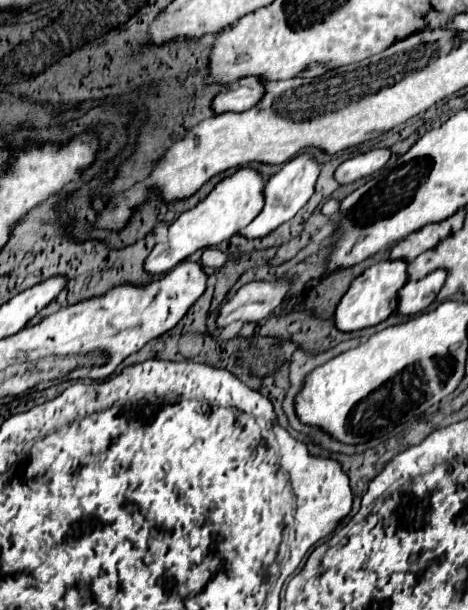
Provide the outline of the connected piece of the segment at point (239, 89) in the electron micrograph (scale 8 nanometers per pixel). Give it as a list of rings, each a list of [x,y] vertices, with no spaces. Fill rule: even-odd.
[[[242,77],[230,85],[226,85],[214,99],[212,107],[216,113],[226,113],[226,111],[246,111],[260,103],[264,97],[264,79],[260,77]]]

